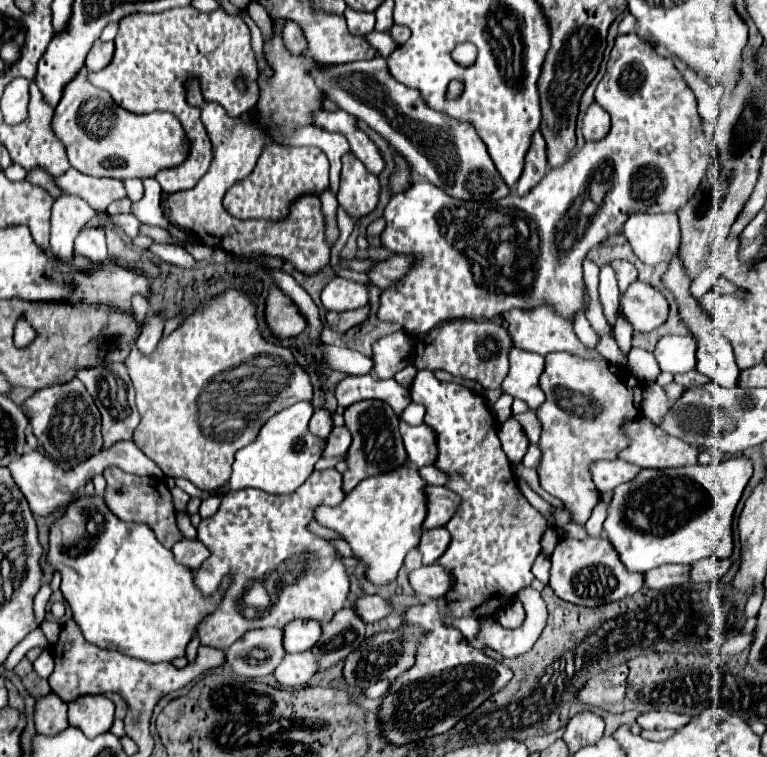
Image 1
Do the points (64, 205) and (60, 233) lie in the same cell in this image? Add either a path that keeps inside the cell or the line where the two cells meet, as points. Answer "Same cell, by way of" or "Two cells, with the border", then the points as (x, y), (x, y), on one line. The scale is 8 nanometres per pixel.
Same cell, by way of (66, 228)

